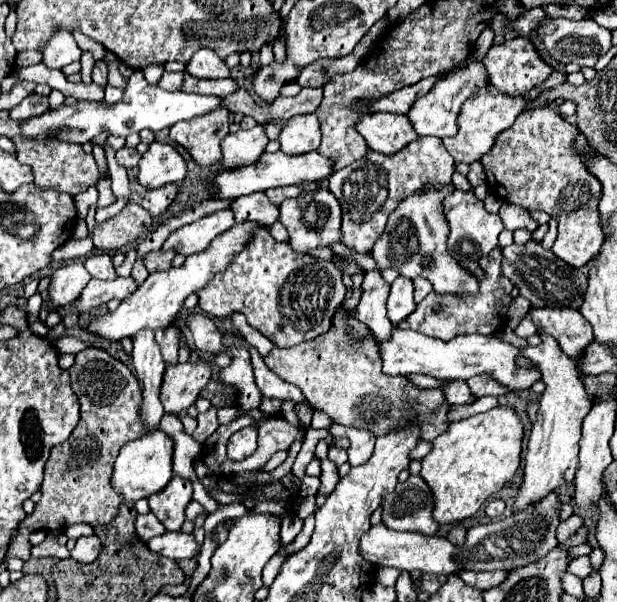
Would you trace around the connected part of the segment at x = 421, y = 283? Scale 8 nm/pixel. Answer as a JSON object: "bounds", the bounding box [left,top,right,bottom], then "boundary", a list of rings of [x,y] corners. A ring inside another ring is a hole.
{"bounds":[412,277,432,303],"boundary":[[[416,277],[416,279],[412,279],[412,283],[414,283],[414,301],[416,303],[422,301],[432,291],[432,285],[424,277]]]}

